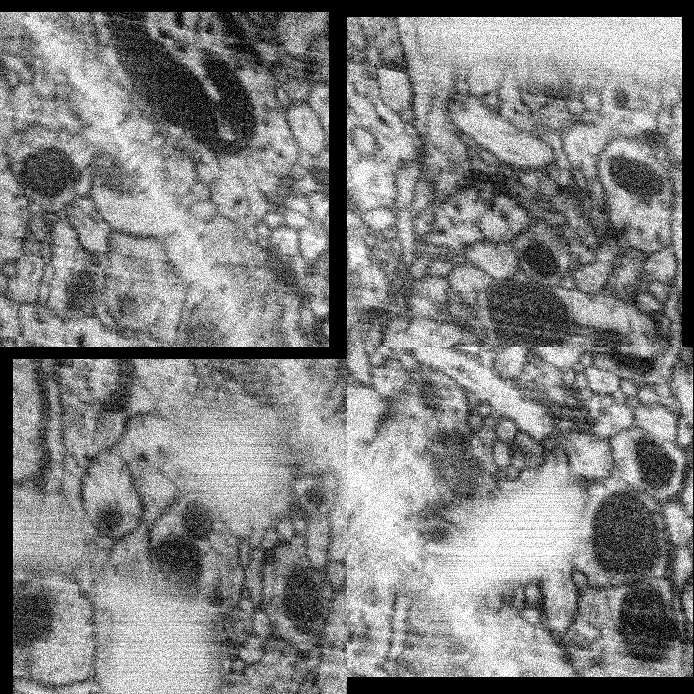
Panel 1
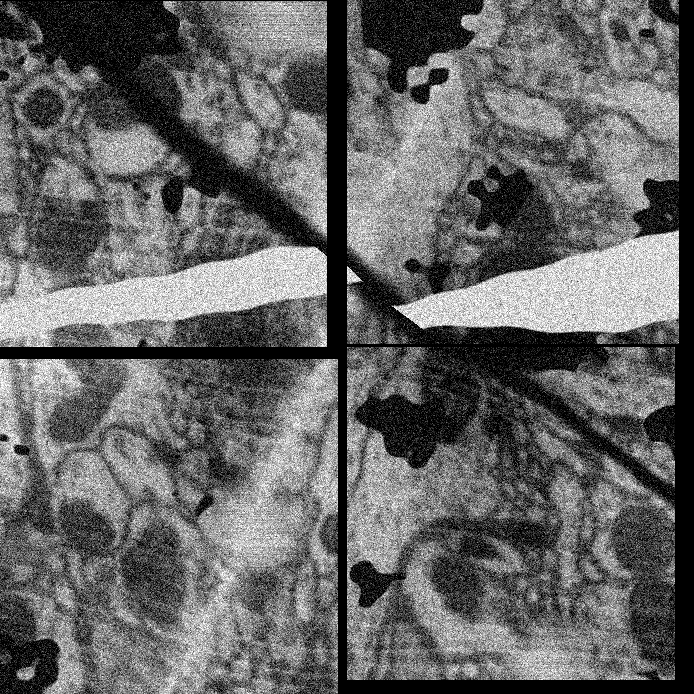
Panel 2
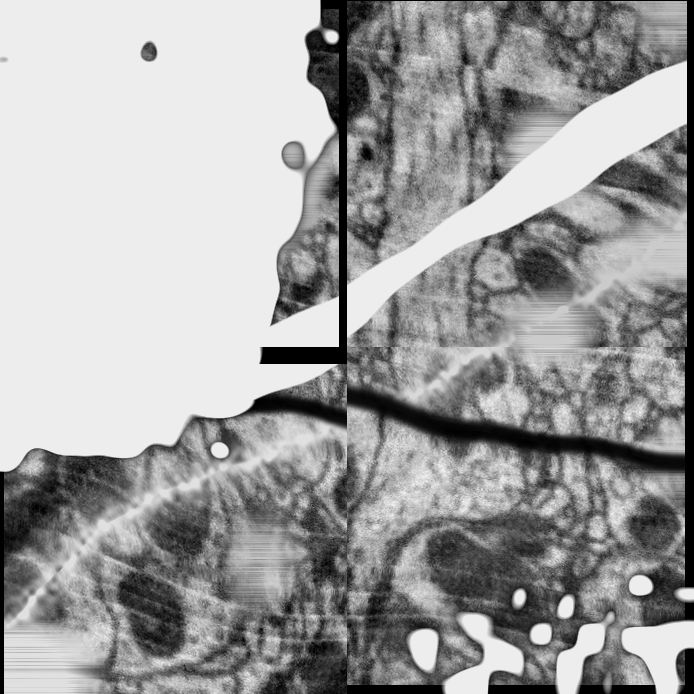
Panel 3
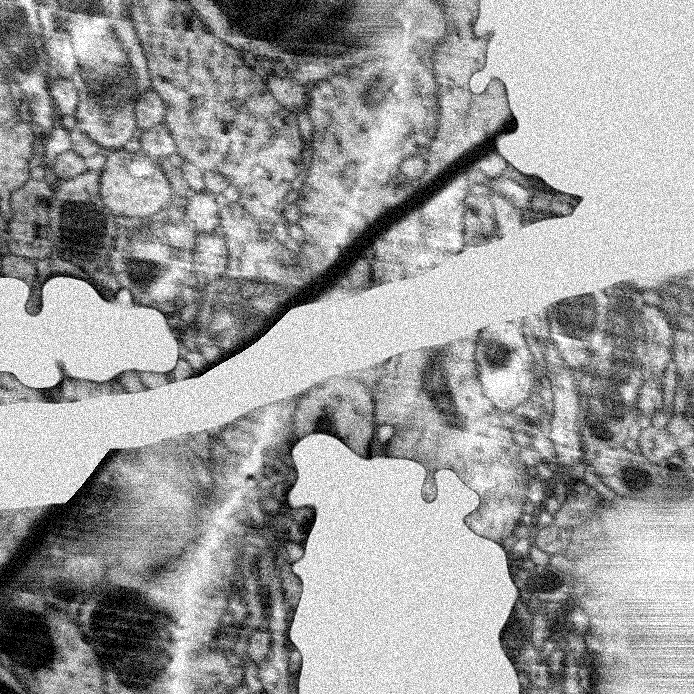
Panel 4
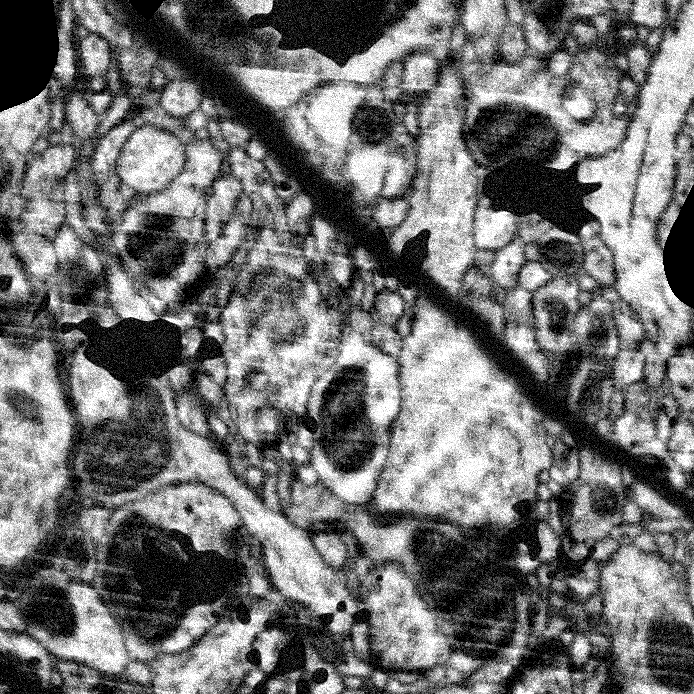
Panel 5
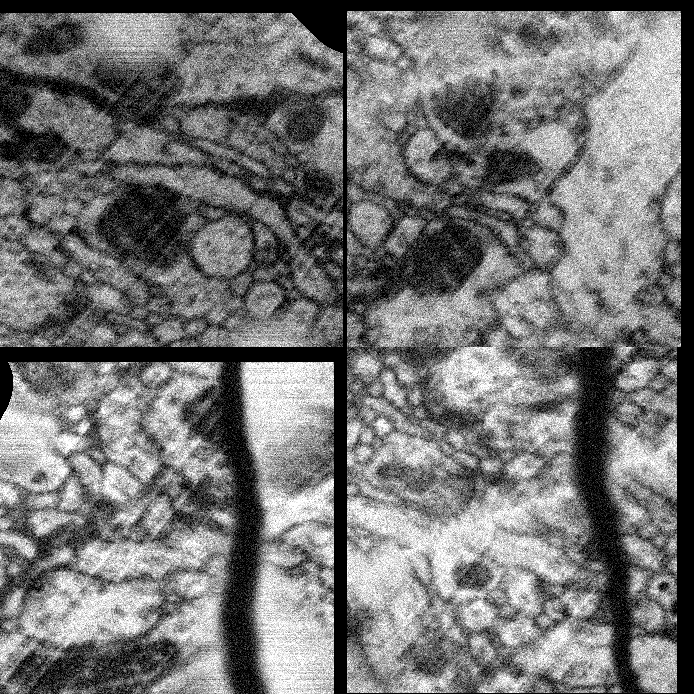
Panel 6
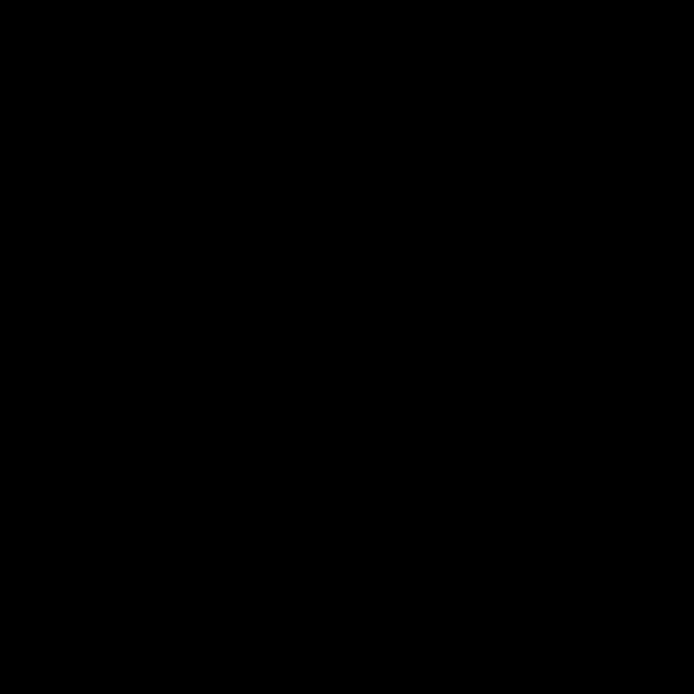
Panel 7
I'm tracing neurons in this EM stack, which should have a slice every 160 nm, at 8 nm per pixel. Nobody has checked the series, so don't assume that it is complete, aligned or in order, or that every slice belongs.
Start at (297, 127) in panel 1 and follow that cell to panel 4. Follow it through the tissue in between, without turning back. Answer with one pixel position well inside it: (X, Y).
(290, 92)

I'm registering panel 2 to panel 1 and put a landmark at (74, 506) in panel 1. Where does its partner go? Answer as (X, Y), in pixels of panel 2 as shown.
(51, 518)

